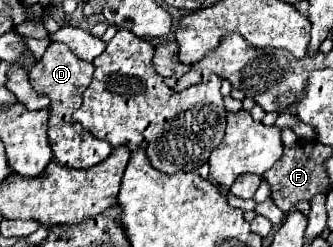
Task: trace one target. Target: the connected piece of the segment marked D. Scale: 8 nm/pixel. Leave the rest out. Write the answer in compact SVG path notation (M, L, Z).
M52 42L42 56L40 62L30 70L30 84L38 94L44 94L50 98L50 128L48 128L48 140L54 152L54 160L66 168L92 168L98 162L106 160L112 152L112 146L104 140L94 138L90 132L86 132L80 124L72 122L72 114L82 104L82 94L92 82L94 66L90 62L80 60L66 44Z

